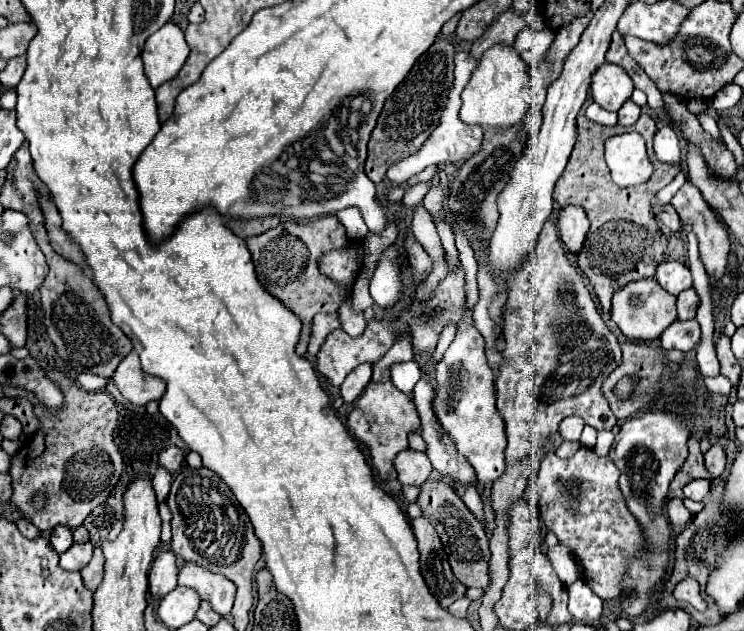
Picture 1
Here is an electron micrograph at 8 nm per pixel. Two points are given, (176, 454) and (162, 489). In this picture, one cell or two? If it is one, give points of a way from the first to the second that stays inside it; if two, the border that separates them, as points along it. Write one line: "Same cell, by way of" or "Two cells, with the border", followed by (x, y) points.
Two cells, with the border (159, 465), (166, 467), (170, 472), (173, 472), (174, 474)

